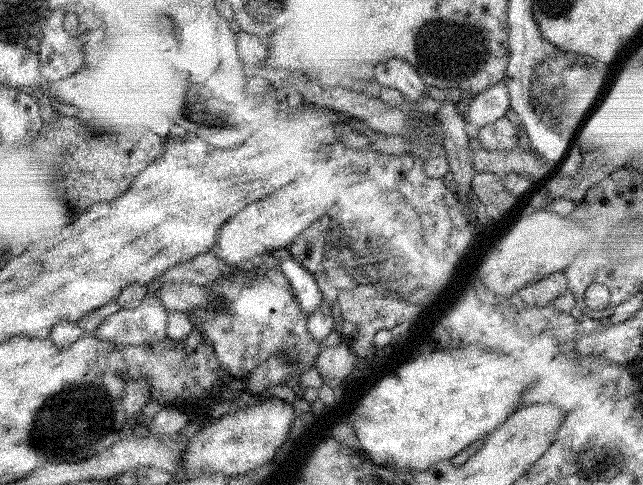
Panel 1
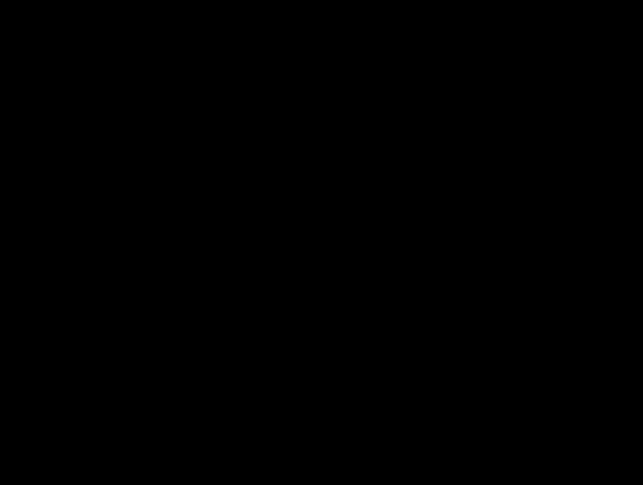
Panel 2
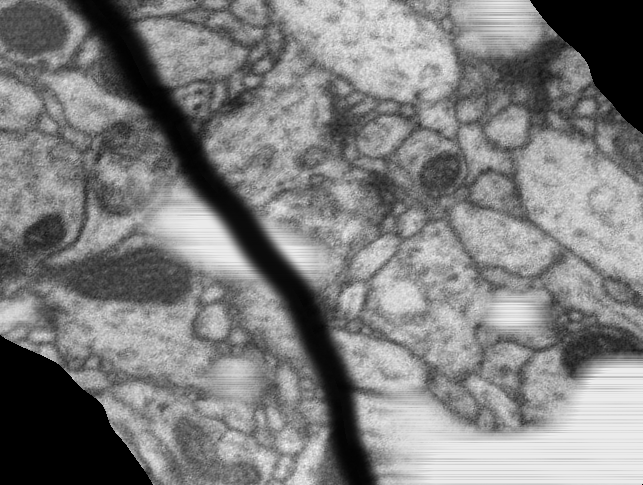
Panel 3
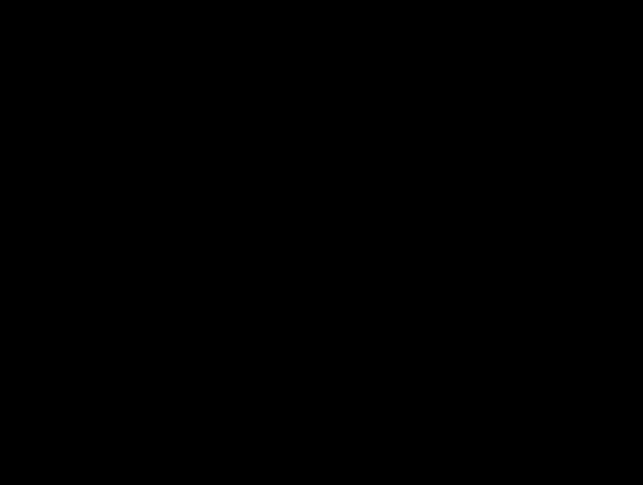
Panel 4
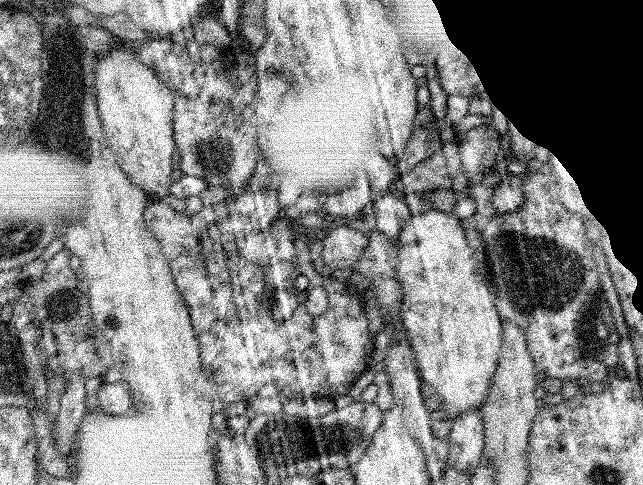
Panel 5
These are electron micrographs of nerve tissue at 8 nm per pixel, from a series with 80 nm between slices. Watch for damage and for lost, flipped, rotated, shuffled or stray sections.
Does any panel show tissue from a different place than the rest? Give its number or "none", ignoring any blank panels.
none

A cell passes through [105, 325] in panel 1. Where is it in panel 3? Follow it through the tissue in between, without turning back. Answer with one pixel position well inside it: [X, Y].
[501, 359]

